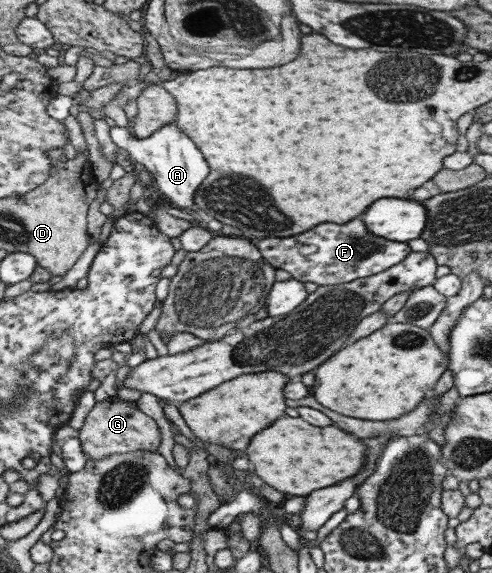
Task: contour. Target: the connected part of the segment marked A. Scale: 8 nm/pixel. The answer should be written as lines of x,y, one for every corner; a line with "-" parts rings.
174,123
160,127
146,139
126,137
126,133
125,128
110,127
109,138
118,149
122,148
130,154
138,168
146,170
151,175
158,191
169,199
174,207
195,216
194,193
210,169
202,159
202,155
198,153
198,148
192,143
192,139
188,139
188,135
184,135
180,127
176,127

